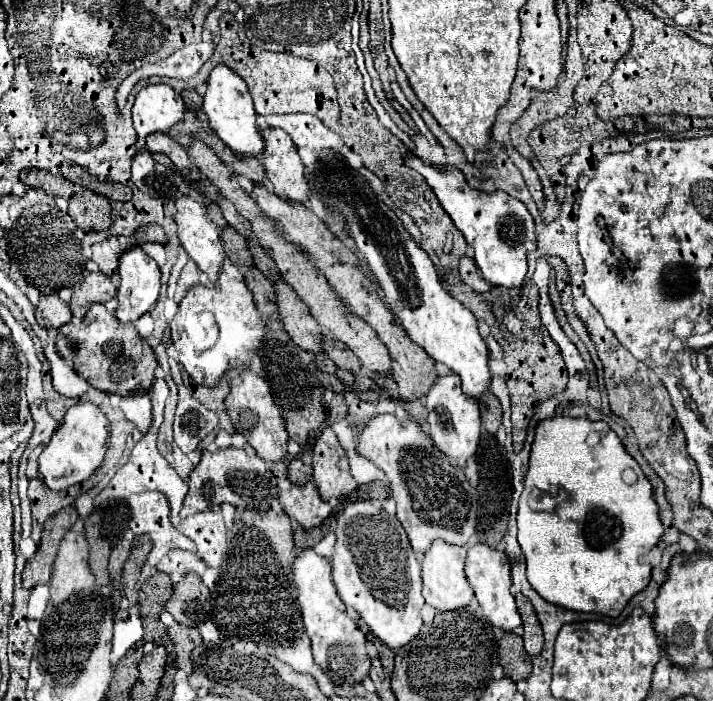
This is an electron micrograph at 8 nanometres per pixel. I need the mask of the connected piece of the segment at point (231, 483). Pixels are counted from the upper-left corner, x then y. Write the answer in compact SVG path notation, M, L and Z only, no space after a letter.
M252 446L246 448L224 448L218 452L204 450L200 462L190 474L190 490L184 498L180 516L192 516L196 512L204 512L204 508L212 508L216 504L228 502L236 508L270 508L270 498L276 498L278 486L276 478L270 472L270 466L256 456Z

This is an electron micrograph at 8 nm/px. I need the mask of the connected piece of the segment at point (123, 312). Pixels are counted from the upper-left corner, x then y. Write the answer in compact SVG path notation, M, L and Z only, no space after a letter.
M128 248L118 260L120 286L116 292L118 306L114 316L122 322L136 322L158 300L160 270L158 264L140 248Z

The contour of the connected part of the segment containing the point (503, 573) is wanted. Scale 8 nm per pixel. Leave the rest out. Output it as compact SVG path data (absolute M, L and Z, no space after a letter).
M474 544L468 548L466 556L466 578L470 586L474 588L474 594L484 610L484 616L494 624L500 626L502 630L514 630L516 626L522 624L514 596L510 594L512 578L510 578L510 560L506 552L498 552L496 548L488 544Z

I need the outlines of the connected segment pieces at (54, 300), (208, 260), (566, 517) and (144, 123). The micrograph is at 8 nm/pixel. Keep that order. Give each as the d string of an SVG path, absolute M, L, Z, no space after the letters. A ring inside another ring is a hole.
M44 294L36 306L36 320L42 328L60 328L62 324L70 322L72 312L66 302L58 298L58 294Z
M182 194L176 198L174 204L174 220L178 226L178 238L182 248L208 276L208 280L214 282L224 260L220 228L206 216L204 204L196 198Z
M556 416L556 418L542 420L536 426L536 436L534 436L532 450L530 450L530 464L528 464L528 472L526 472L526 480L524 480L524 492L520 496L520 506L518 506L518 542L520 542L522 552L526 556L528 582L532 584L532 588L544 600L548 600L552 604L558 604L562 608L568 608L568 610L596 612L596 614L604 614L604 616L612 616L612 618L620 616L620 612L624 610L628 600L648 586L652 566L646 562L646 554L652 550L652 546L658 544L662 532L664 530L662 530L662 524L660 524L660 518L658 518L658 506L656 506L656 502L652 498L650 482L642 474L638 462L624 450L620 438L610 430L610 426L606 422L590 422L590 420L584 420L584 418ZM628 468L634 470L634 474L638 476L634 484L626 484L622 480L622 472L628 470Z
M168 84L144 86L132 106L132 120L140 140L152 132L166 132L184 114L184 102Z

